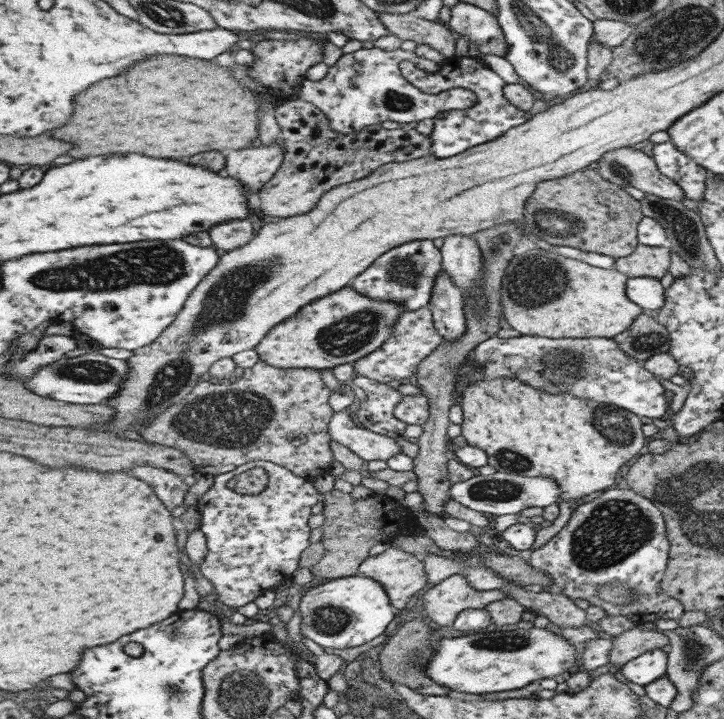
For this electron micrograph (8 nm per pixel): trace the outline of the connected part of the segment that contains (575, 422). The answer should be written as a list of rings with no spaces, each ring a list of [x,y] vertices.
[[[517,377],[475,381],[462,392],[461,404],[461,434],[469,445],[487,452],[489,466],[497,472],[555,479],[559,485],[557,504],[561,501],[581,500],[581,496],[609,488],[615,482],[615,474],[619,472],[619,468],[645,446],[645,437],[641,434],[642,424],[636,414],[615,405],[573,398],[571,393],[543,392]]]

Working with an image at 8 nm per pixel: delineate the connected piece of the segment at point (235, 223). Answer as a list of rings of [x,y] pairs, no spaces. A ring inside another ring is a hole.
[[[231,220],[231,222],[223,222],[211,228],[214,246],[222,248],[225,252],[237,250],[249,244],[253,236],[255,236],[255,228],[249,220]]]

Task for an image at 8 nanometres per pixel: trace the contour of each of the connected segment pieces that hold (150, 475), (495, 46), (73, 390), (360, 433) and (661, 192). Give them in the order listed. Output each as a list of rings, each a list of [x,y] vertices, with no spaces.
[[[145,463],[142,466],[135,466],[127,472],[135,474],[135,478],[141,478],[143,481],[149,482],[149,485],[155,486],[153,488],[155,493],[171,510],[183,505],[189,494],[189,484],[183,480],[183,477],[165,468],[156,468]]]
[[[458,1],[452,7],[452,17],[448,26],[460,36],[463,36],[470,46],[476,48],[480,54],[495,54],[495,56],[505,57],[509,52],[506,34],[498,20],[498,16],[483,7],[475,6],[474,3]]]
[[[100,352],[85,353],[75,357],[63,357],[49,365],[43,365],[35,375],[23,383],[43,398],[79,405],[98,405],[107,402],[121,391],[123,381],[129,375],[127,360],[109,358]]]
[[[347,408],[334,414],[334,418],[330,422],[332,440],[344,444],[366,462],[388,461],[401,453],[401,446],[395,442],[395,438],[369,430],[365,426],[356,426],[352,417]]]
[[[633,147],[607,152],[592,167],[603,179],[613,184],[629,184],[645,194],[678,203],[684,200],[681,187],[659,173],[651,157]]]

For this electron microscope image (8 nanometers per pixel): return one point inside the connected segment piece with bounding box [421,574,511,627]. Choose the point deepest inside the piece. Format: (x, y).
(444, 602)

